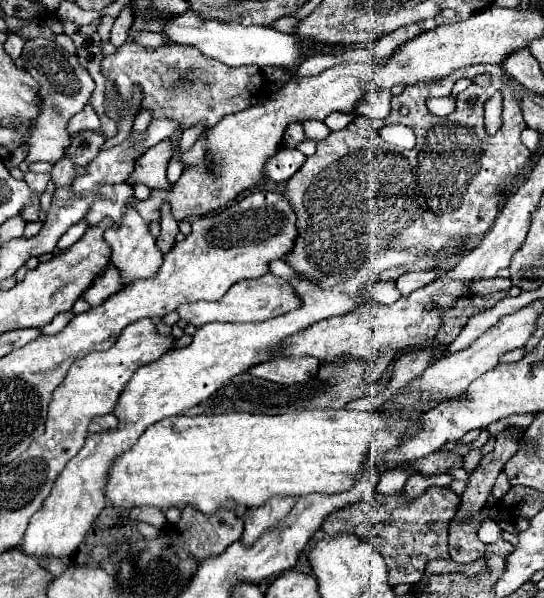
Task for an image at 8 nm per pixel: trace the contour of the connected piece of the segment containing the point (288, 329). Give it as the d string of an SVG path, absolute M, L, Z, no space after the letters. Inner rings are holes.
M472 66L468 70L454 70L448 74L448 78L440 78L436 82L418 82L414 86L408 86L402 94L392 96L391 112L384 120L370 119L366 116L356 116L344 130L330 132L330 136L322 142L318 142L316 154L308 156L304 166L286 182L284 196L292 202L296 214L298 214L298 238L294 250L288 254L286 262L294 266L294 270L302 276L312 278L314 282L306 280L292 280L292 286L296 294L302 298L302 308L288 312L284 316L256 322L256 324L206 324L200 326L194 334L194 340L186 348L172 350L164 354L164 358L140 366L134 376L130 378L130 384L122 390L116 408L112 414L118 418L118 426L112 430L102 430L88 434L84 448L66 464L62 474L58 476L52 492L44 500L42 508L30 518L28 530L24 534L24 552L28 556L56 556L64 558L70 556L78 544L84 540L86 532L90 530L96 516L106 506L106 482L108 482L108 468L112 468L112 462L122 456L126 450L134 446L134 442L140 438L140 434L154 422L170 418L170 416L182 416L196 404L212 398L216 390L232 380L236 374L246 372L248 368L264 362L272 346L282 342L284 338L332 316L342 316L352 312L356 306L364 302L362 294L366 290L366 284L378 274L380 270L388 270L388 266L410 262L416 256L422 254L436 254L444 242L460 236L482 236L492 226L498 206L500 206L500 188L512 188L512 182L516 174L520 174L522 166L526 164L526 146L520 142L520 132L526 128L526 122L520 114L520 104L516 102L516 96L512 88L502 82L502 68L500 66ZM472 74L490 74L492 84L490 86L468 86L462 94L456 96L456 110L444 118L434 116L426 108L426 100L430 96L452 96L452 86L458 78L472 80ZM496 92L502 92L504 106L502 106L502 118L504 124L498 130L498 134L488 136L484 128L484 102ZM470 96L476 96L476 104L468 106L466 100ZM392 122L398 122L402 126L410 126L416 134L416 146L412 150L398 150L394 146L388 146L378 130L384 126L390 126Z

